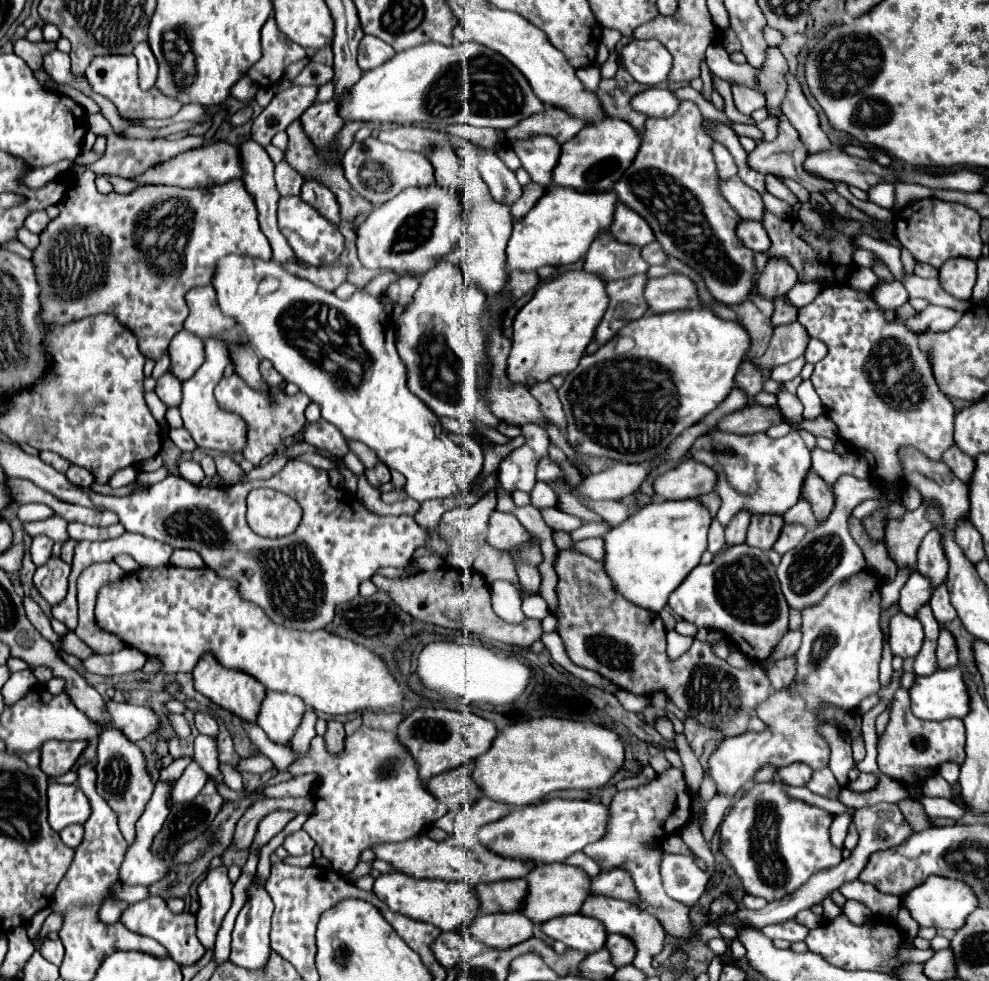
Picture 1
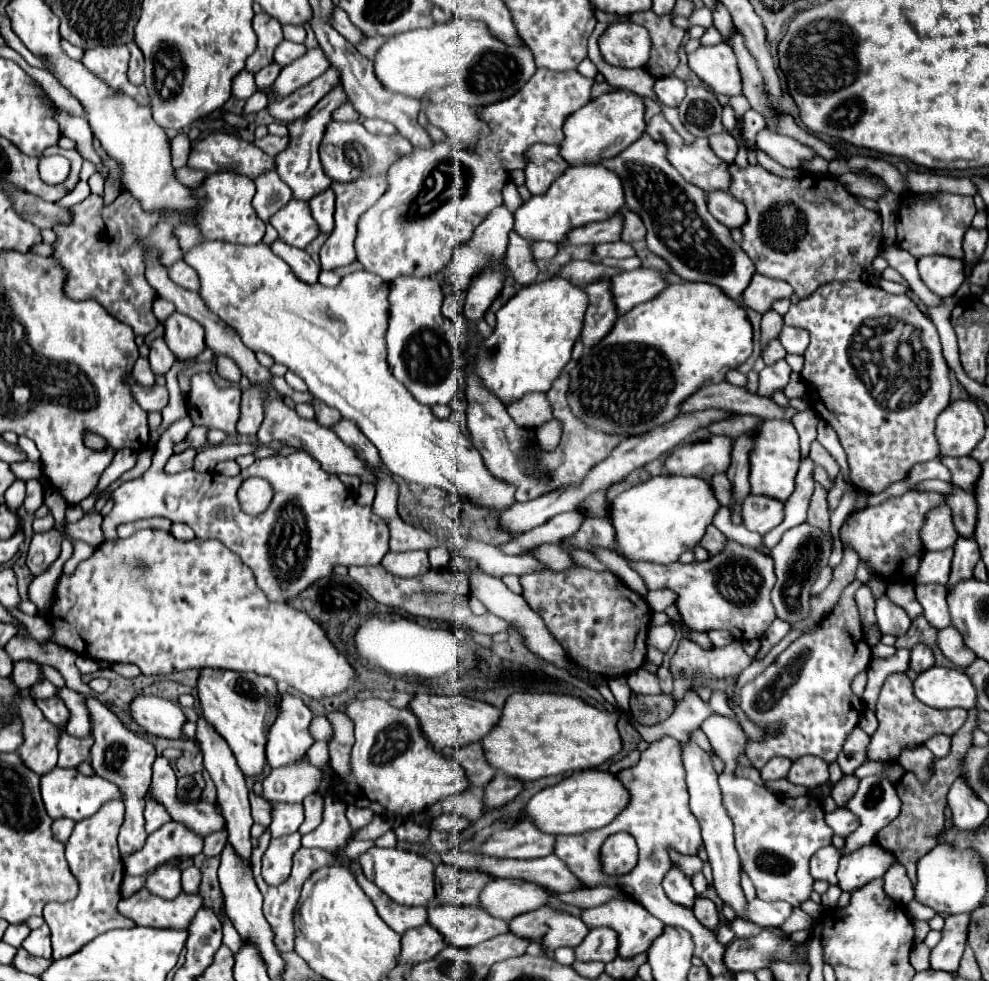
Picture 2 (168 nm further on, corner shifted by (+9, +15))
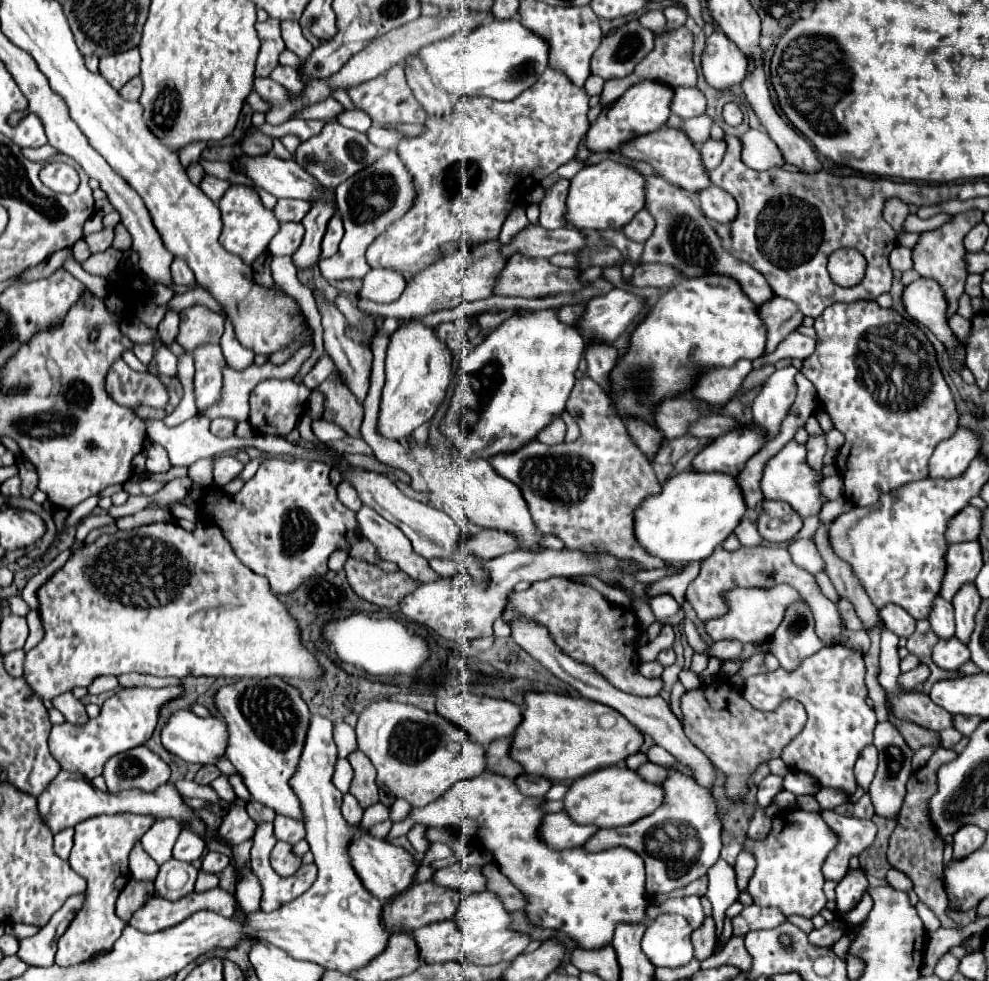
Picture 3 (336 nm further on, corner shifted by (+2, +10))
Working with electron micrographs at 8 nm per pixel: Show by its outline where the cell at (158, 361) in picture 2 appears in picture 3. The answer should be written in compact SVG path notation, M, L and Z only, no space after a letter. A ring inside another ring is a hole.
M172 311L166 313L166 317L162 319L162 323L158 327L158 337L166 347L170 347L174 343L176 335L178 335L178 323L180 323L178 313L172 313Z

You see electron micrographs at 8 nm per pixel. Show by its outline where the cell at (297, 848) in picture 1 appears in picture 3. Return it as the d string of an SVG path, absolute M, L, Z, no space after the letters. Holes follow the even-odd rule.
M286 815L274 817L274 833L276 833L276 839L292 843L292 845L298 843L300 839L304 839L304 835L306 835L304 823L300 819L286 817Z

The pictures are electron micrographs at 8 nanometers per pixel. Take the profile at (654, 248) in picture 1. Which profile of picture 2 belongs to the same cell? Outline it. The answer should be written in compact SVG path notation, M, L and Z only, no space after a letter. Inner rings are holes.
M623 208L623 232L621 232L621 240L623 242L635 242L635 240L643 240L645 236L645 228L643 228L643 222L641 218L629 210L629 208Z

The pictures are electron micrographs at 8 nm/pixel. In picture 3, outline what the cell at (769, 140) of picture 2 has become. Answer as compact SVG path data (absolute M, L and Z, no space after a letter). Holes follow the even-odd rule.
M750 129L742 137L742 161L748 167L758 169L758 171L786 165L786 161L782 161L782 153L774 145L774 141L764 131L756 131L756 129Z

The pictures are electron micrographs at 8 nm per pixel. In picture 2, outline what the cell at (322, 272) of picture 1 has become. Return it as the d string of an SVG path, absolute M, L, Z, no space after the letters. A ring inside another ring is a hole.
M387 174L359 178L359 180L347 182L347 184L333 182L331 188L333 188L335 198L337 198L337 210L335 210L335 230L333 230L333 236L329 236L327 242L319 250L319 258L321 258L321 268L323 270L333 270L333 268L347 266L347 264L355 262L353 240L355 240L355 234L357 234L357 220L387 192Z

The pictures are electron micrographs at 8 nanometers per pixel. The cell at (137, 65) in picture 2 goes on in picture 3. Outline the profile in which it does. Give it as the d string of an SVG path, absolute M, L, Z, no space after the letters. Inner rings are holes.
M136 75L134 79L130 79L122 89L120 89L120 95L128 101L138 101L140 95L142 95L142 79L140 75Z

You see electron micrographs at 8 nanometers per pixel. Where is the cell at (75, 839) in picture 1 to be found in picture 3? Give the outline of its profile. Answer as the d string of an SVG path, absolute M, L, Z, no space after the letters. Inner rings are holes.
M62 829L62 833L54 835L54 851L58 857L68 859L68 853L72 849L72 837L74 837L74 829Z

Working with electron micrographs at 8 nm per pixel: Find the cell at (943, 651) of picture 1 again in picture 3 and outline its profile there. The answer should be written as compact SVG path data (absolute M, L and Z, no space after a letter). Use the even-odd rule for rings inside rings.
M920 663L916 669L912 669L912 671L908 671L908 673L902 673L900 677L898 677L898 685L902 687L902 689L916 689L916 687L920 687L926 679L930 677L930 669L924 665L924 663Z

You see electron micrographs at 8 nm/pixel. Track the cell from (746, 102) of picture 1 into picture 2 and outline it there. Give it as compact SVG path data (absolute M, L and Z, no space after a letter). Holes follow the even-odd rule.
M721 42L715 46L699 46L689 54L689 68L705 82L715 94L739 96L741 80L737 58L731 52L731 46Z

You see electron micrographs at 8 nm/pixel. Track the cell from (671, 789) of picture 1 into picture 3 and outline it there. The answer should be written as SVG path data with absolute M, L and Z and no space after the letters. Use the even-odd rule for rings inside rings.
M666 767L668 775L664 779L662 791L666 793L666 799L662 805L648 817L642 817L626 827L616 829L600 829L586 841L584 849L588 853L598 853L610 847L630 847L634 849L646 863L646 897L652 899L656 895L668 895L674 889L680 889L688 885L690 881L706 875L706 871L718 861L720 849L722 849L722 821L720 821L720 809L716 807L714 797L696 785L692 777L686 777L684 773L678 773L678 769ZM668 825L670 833L660 835L662 827Z

